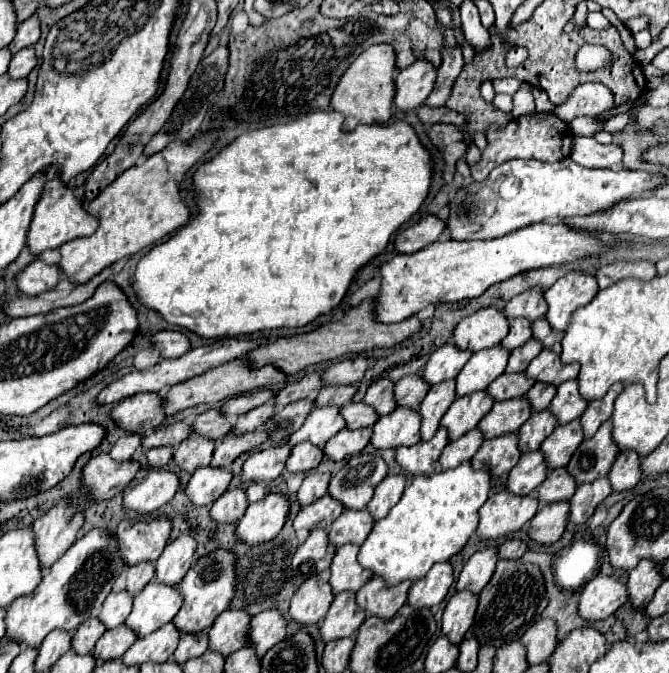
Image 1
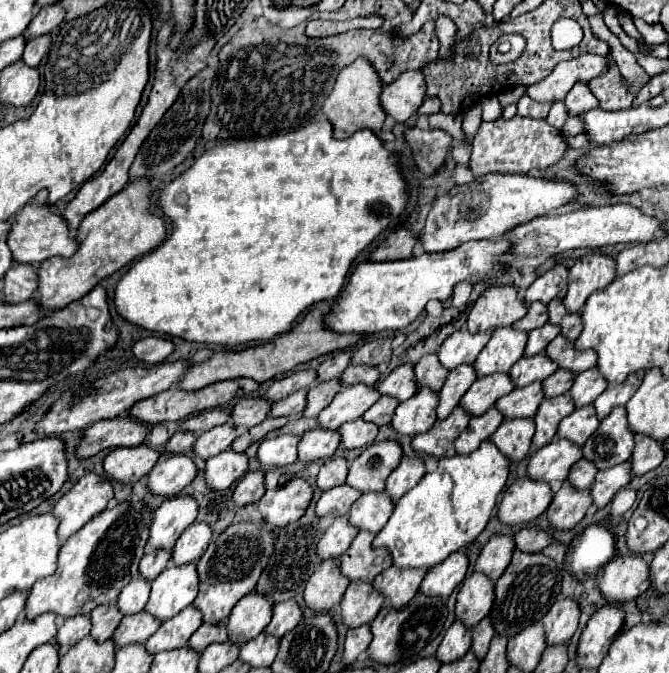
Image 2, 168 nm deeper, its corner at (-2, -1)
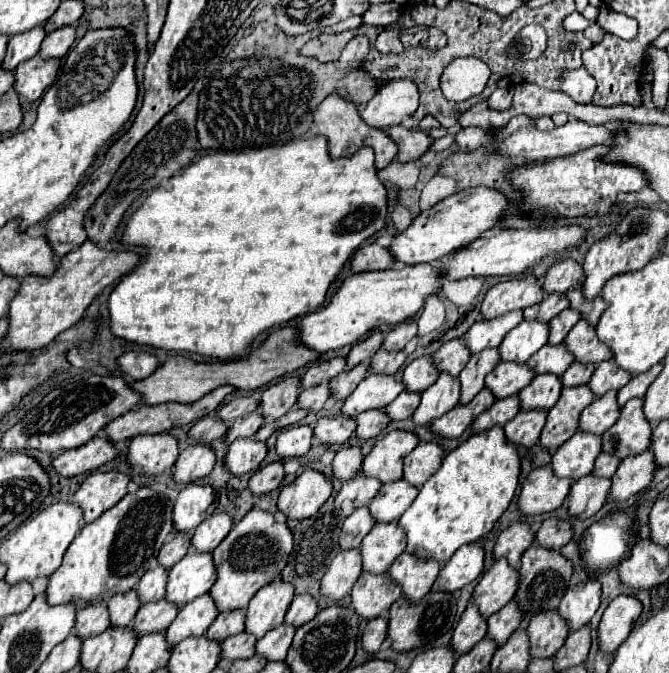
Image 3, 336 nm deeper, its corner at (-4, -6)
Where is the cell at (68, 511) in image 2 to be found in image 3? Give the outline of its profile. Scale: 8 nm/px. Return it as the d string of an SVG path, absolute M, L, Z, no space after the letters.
M117 470L91 472L73 498L73 502L83 508L83 522L89 524L97 520L105 510L113 508L127 494L129 482L131 476Z

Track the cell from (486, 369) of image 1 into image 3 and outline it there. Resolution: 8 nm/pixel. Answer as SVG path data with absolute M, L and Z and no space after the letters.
M523 320L515 326L499 346L499 354L503 360L511 362L527 362L539 348L543 348L549 340L549 324L539 320Z

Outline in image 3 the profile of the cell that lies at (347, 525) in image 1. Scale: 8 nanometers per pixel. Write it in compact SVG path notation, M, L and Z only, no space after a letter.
M397 480L383 484L377 496L369 502L369 510L377 522L391 522L397 520L415 500L419 490L409 484L407 480Z

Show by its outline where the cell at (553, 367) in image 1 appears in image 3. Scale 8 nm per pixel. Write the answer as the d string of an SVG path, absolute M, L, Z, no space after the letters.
M581 318L575 324L575 328L569 332L569 336L565 338L563 344L567 344L567 348L575 354L575 360L599 364L599 362L609 360L613 356L609 346L601 344L601 340L597 338L595 326L591 326L585 318Z

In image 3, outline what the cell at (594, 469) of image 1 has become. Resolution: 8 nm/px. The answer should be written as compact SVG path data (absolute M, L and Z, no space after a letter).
M633 398L623 406L619 420L603 434L603 452L613 452L613 456L623 460L649 448L653 428L649 420L645 420L641 400L643 398Z

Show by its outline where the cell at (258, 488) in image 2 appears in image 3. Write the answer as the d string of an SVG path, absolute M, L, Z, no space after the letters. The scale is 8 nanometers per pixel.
M271 462L263 468L259 468L251 480L249 480L249 488L253 494L257 496L263 496L263 494L269 494L273 492L275 488L281 486L285 478L285 468L283 468L283 462Z

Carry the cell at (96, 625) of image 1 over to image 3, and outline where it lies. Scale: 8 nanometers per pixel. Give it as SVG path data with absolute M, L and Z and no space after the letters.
M133 588L125 594L113 596L107 604L109 604L109 614L111 614L111 624L113 626L129 626L129 622L137 614L137 608L141 606L141 600L137 596L137 590Z

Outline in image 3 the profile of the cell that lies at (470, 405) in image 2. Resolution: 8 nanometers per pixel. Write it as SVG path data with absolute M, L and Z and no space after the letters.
M499 362L491 374L485 378L485 386L495 392L495 398L507 398L511 394L521 392L531 380L535 372L527 364L519 362Z

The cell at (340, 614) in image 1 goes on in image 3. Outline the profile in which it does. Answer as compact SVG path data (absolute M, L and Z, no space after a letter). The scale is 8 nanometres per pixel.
M363 572L351 590L351 606L361 618L373 620L387 614L391 604L401 596L401 588L391 580L389 572L371 574Z

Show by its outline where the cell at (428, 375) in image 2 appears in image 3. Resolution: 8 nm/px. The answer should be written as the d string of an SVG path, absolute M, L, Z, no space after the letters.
M453 338L449 342L445 342L435 354L435 366L441 372L453 372L453 376L459 376L459 372L465 368L465 364L469 362L471 352L465 346L465 342L461 342L461 338Z

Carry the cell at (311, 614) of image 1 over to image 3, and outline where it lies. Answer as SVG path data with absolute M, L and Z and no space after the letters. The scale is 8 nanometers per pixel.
M357 548L341 550L331 566L327 568L323 580L321 580L321 594L325 598L341 600L345 594L351 592L353 584L361 576L361 554Z

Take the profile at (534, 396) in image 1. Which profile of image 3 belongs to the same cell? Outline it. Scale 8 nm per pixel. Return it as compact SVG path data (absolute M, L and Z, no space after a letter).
M573 362L567 372L561 376L563 386L579 386L587 384L595 372L595 364L585 364L585 362Z

